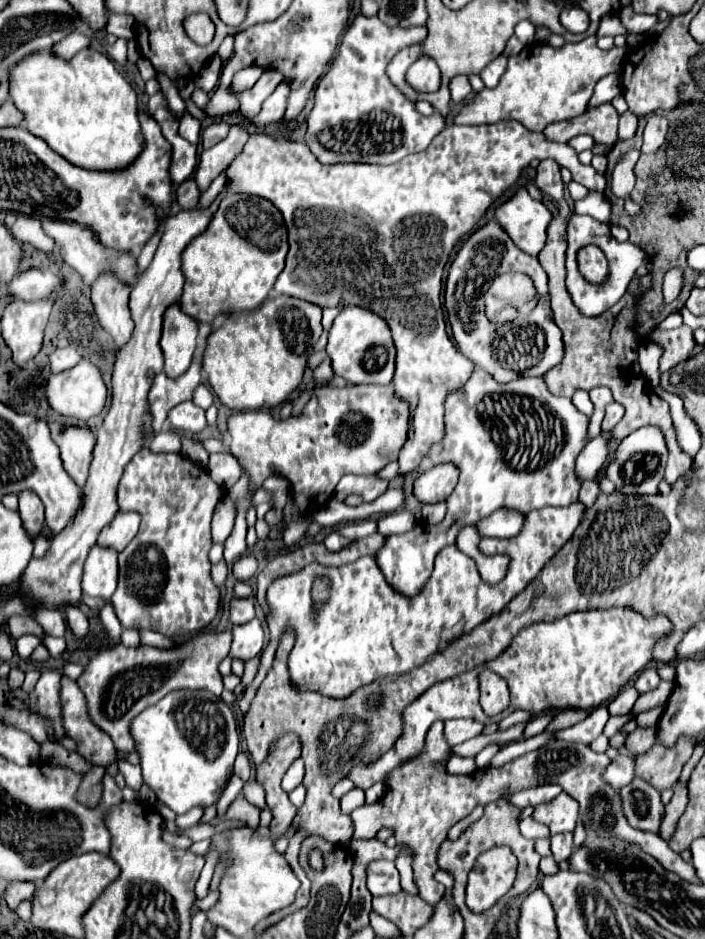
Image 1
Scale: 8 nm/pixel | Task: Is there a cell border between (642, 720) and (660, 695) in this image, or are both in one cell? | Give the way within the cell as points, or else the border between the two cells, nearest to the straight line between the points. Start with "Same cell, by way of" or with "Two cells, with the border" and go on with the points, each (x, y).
Two cells, with the border (636, 716), (643, 711), (647, 711), (659, 705), (666, 704)

